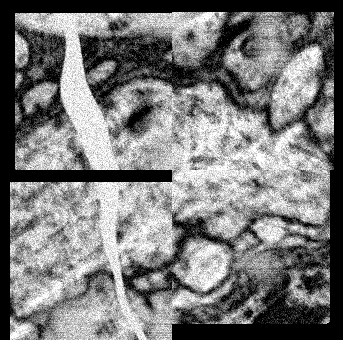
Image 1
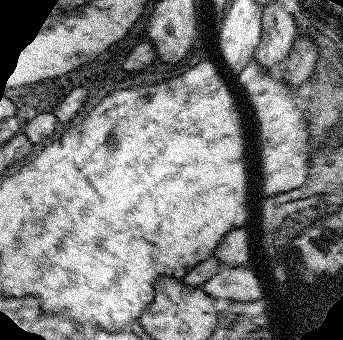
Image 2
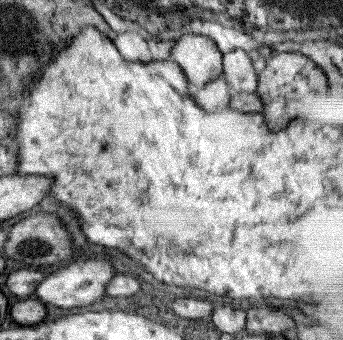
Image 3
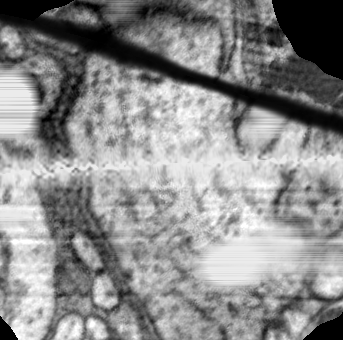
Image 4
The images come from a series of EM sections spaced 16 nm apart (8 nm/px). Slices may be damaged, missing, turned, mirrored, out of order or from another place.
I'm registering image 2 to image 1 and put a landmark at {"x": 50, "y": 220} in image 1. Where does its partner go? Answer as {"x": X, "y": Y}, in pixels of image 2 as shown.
{"x": 79, "y": 240}

